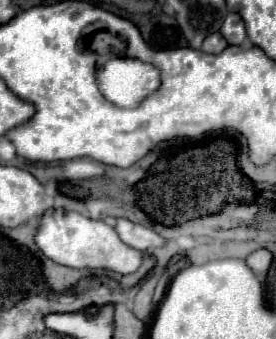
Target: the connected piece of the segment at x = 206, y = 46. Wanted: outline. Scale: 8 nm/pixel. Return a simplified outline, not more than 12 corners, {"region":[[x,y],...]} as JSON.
{"region":[[221,33],[205,37],[205,53],[221,53],[229,43]]}

